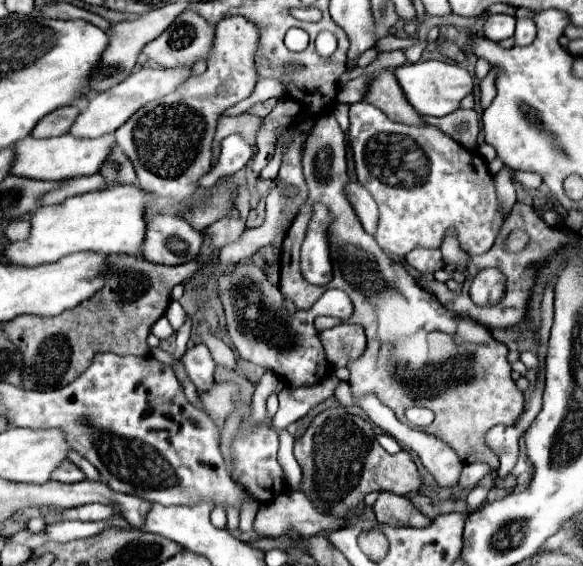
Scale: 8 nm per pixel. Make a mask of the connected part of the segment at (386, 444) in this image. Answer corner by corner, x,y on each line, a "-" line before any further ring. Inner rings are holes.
380,434
376,440
378,440
380,446
382,446
386,452
390,452
390,454
398,454
398,452
402,450
402,446
396,442
396,438
392,438
392,436
388,436
388,434

